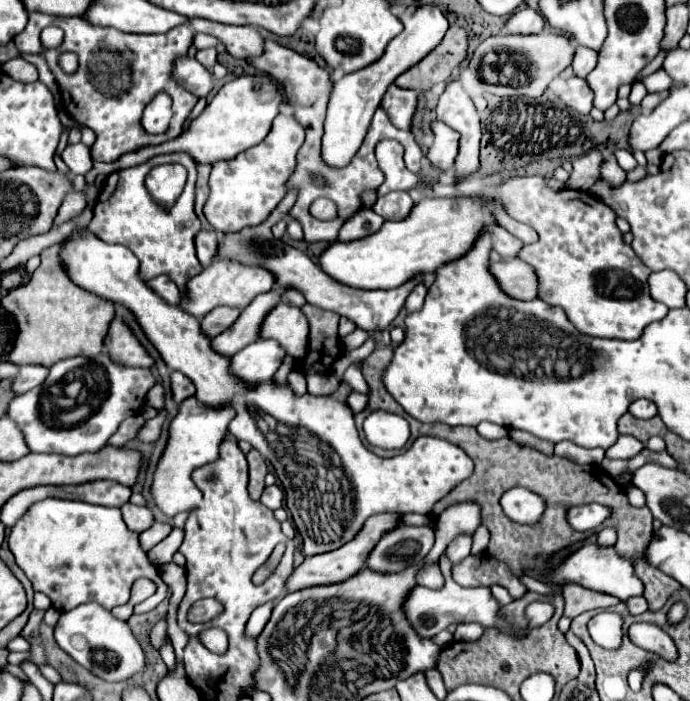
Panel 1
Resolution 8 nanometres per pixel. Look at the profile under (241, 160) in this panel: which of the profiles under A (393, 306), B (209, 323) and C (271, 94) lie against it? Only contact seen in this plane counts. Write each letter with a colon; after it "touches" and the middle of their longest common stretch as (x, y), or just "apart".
A: touches (261, 222)
B: apart
C: touches (255, 144)

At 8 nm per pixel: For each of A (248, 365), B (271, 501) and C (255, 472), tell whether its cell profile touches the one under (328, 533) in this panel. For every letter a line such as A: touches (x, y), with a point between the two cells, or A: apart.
A: touches (242, 379)
B: touches (283, 490)
C: touches (260, 453)

